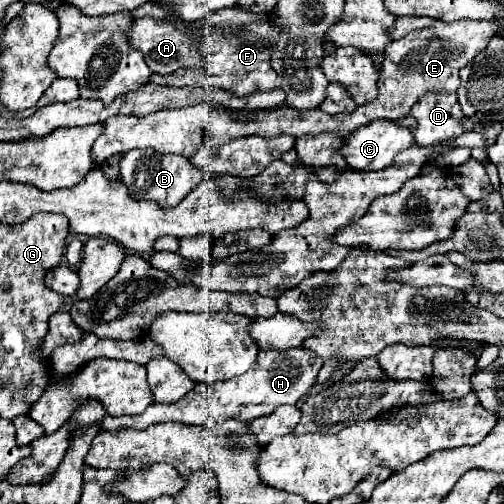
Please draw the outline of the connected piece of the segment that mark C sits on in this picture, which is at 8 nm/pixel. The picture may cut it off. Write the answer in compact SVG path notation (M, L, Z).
M373 121L373 125L365 125L355 129L341 147L341 155L345 157L347 165L355 171L381 171L393 163L393 157L407 149L413 143L413 133L405 127L395 125L393 121Z

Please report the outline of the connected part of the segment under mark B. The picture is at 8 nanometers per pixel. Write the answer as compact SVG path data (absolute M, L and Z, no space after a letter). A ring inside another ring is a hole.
M133 149L133 151L123 153L119 167L121 167L121 177L123 177L121 181L125 183L133 199L157 201L161 209L177 207L187 197L187 193L203 179L203 171L191 165L189 159L181 155L161 155L153 149Z

